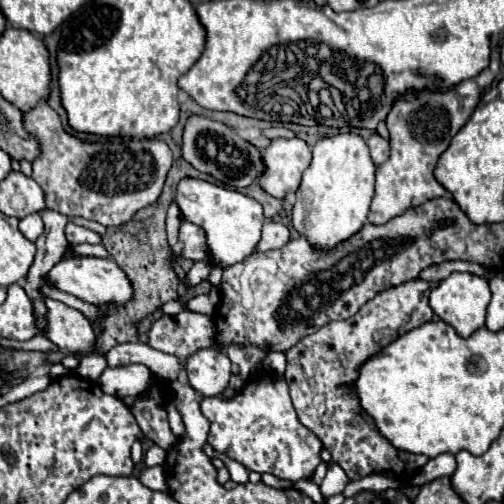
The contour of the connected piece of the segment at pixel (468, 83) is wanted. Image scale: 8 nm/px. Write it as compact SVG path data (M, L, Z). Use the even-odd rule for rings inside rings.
M492 52L490 66L476 78L460 82L450 92L418 92L418 94L404 94L390 110L386 118L386 126L390 130L390 158L378 166L376 170L376 192L370 206L368 220L372 224L384 224L390 218L402 214L406 208L420 206L432 198L446 196L446 190L434 178L434 166L438 156L448 148L452 136L468 122L470 114L474 112L480 92L492 84L494 76L498 74L500 66L500 52Z

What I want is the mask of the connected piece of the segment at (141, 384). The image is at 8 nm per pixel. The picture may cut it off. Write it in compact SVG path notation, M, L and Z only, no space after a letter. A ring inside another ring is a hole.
M128 364L122 368L106 368L102 376L98 378L100 388L106 394L126 398L126 396L138 396L148 388L148 382L152 378L152 372L148 366L142 364Z

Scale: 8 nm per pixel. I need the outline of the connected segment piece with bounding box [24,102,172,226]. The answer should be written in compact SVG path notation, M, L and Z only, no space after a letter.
M40 102L32 112L24 114L24 128L40 140L42 156L32 164L32 178L42 186L46 194L46 208L56 210L68 218L82 216L86 220L100 222L104 226L118 226L132 220L132 216L154 204L164 188L168 170L172 168L172 152L160 138L108 138L104 142L86 142L66 132L58 112L46 102Z

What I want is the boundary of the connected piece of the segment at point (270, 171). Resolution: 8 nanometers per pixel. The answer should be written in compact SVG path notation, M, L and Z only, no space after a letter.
M272 140L272 144L262 152L266 172L258 178L258 184L268 194L282 198L286 190L296 190L302 172L310 166L310 148L304 140Z

